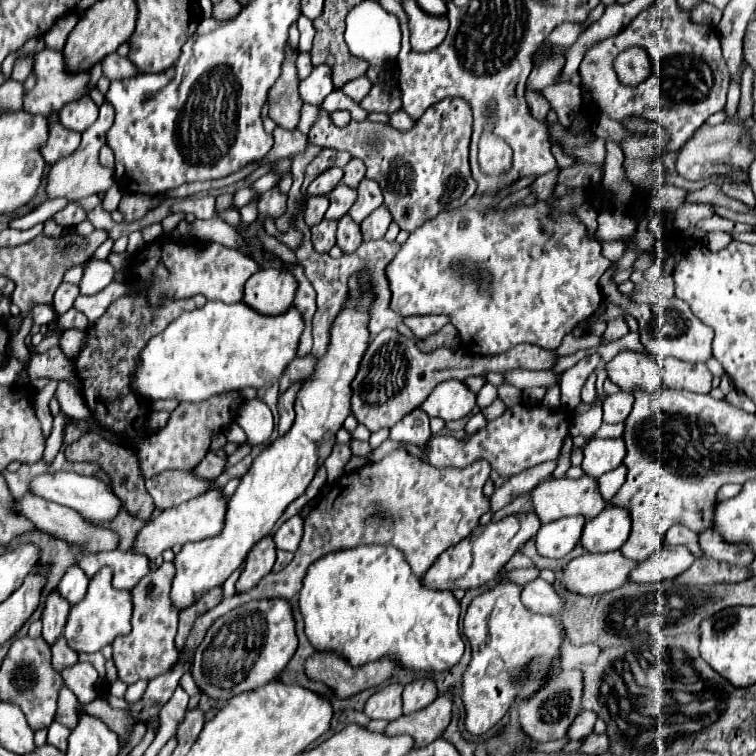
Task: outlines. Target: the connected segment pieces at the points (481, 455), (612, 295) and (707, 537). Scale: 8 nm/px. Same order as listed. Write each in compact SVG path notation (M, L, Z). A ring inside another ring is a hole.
M517 404L515 408L505 410L503 416L495 418L493 422L489 422L481 432L473 434L467 442L461 442L459 438L453 436L433 436L429 440L429 464L433 464L435 468L465 468L477 460L487 460L491 464L491 470L499 472L501 478L511 478L521 474L527 468L533 468L537 464L549 462L549 460L557 460L559 450L563 446L563 440L569 436L569 418L567 418L567 410L565 408L557 408L557 410L549 410L543 404L539 406L525 406L525 404Z
M609 268L601 276L601 290L605 294L605 300L611 304L617 304L619 308L625 310L625 314L633 316L639 322L639 334L641 334L641 344L653 358L657 356L673 356L683 362L707 362L711 358L711 340L713 340L713 330L705 326L703 322L697 322L693 312L685 302L679 298L669 298L669 300L659 300L657 304L635 304L629 300L629 296L621 294L617 290L617 284L613 280L615 268Z
M705 530L699 534L701 550L705 550L705 556L717 560L717 562L729 562L735 566L749 566L755 558L753 550L745 542L727 542L717 530Z

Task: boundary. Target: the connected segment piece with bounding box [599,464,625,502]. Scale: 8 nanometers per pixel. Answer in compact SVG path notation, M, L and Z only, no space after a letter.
M621 464L619 468L615 468L613 472L607 472L607 474L603 474L601 478L599 478L599 486L601 486L601 494L605 494L605 500L609 502L609 498L613 496L613 494L617 494L617 490L621 488L621 484L623 484L623 480L625 480L625 466Z

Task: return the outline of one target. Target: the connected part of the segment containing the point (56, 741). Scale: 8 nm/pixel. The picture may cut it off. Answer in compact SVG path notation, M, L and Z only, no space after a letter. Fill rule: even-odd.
M53 722L53 724L49 726L49 738L47 738L47 742L65 752L65 750L67 750L67 738L69 738L69 734L71 734L69 728L61 726L59 722Z

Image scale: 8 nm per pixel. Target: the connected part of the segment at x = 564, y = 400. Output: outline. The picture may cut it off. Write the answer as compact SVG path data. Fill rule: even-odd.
M589 354L585 358L581 358L573 368L569 368L567 372L561 374L561 382L559 382L559 388L561 388L561 406L565 408L575 408L579 406L579 394L581 394L581 388L585 384L585 380L589 378L589 374L597 368L601 356L599 354Z

